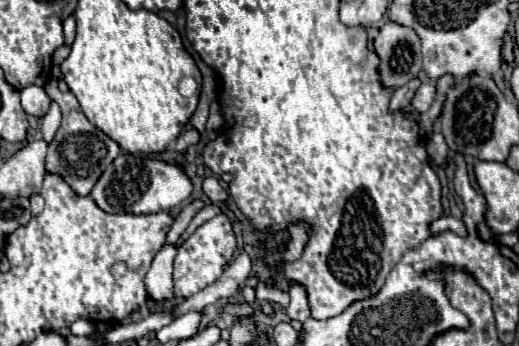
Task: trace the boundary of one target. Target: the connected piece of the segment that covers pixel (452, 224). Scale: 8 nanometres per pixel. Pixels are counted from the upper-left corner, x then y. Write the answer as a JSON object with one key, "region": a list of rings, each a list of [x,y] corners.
{"region":[[[440,217],[438,221],[434,221],[430,225],[432,233],[444,233],[444,231],[454,231],[460,237],[466,237],[466,229],[464,229],[464,221],[456,219],[456,217]]]}

